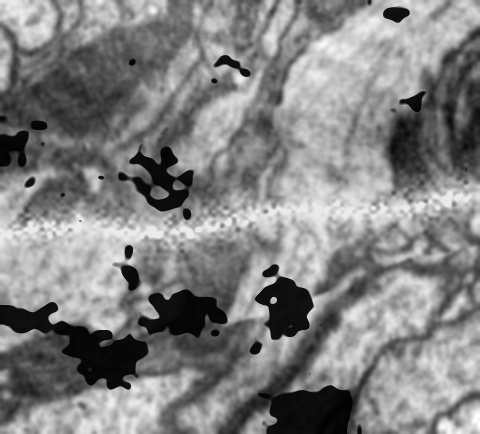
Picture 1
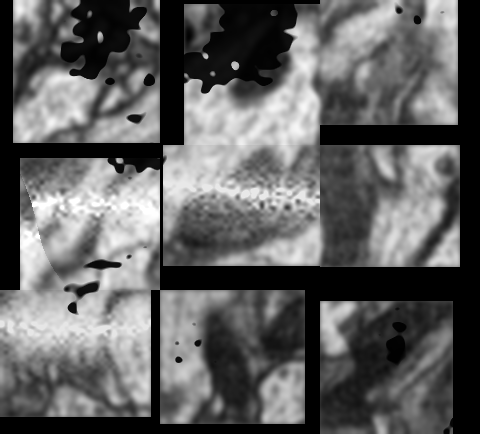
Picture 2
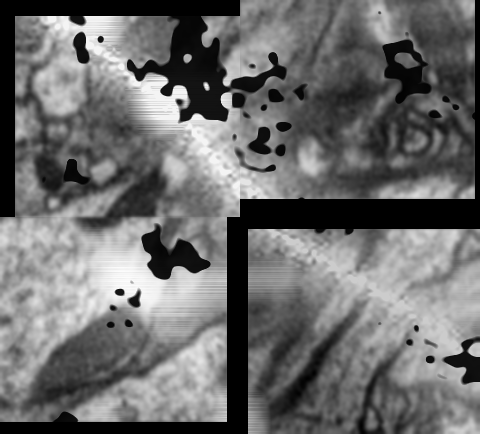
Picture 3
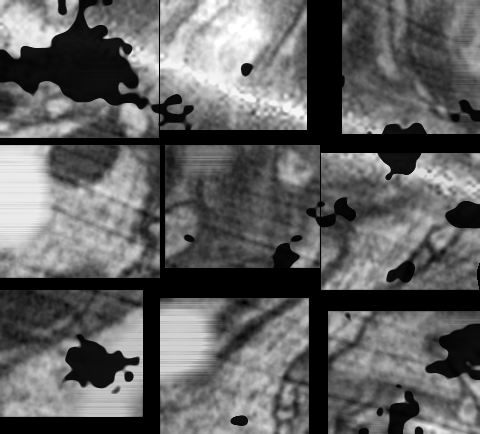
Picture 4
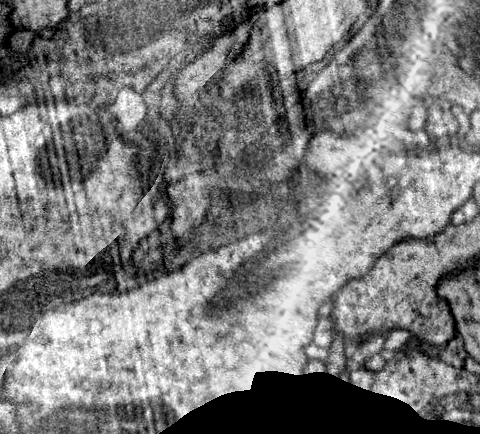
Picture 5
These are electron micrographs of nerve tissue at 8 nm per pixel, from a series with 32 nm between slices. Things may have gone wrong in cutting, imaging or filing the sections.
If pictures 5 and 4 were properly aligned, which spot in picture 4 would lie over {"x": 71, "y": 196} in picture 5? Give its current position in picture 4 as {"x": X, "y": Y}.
{"x": 77, "y": 200}

